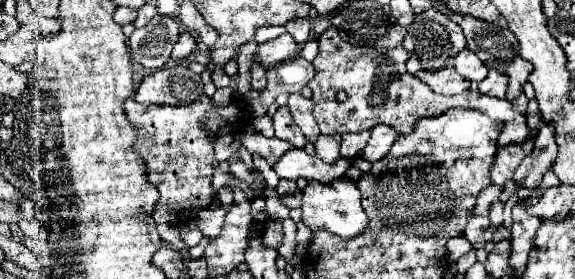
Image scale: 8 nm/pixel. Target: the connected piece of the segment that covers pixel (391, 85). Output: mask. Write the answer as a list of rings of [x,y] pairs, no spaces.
[[[329,26],[319,36],[319,54],[313,60],[317,70],[315,78],[309,82],[313,90],[313,116],[323,134],[345,134],[345,132],[361,132],[371,130],[377,124],[389,124],[399,134],[409,134],[415,126],[415,120],[421,116],[439,116],[445,110],[463,106],[473,108],[489,118],[497,118],[503,122],[499,132],[497,146],[507,144],[523,144],[529,138],[529,126],[525,124],[525,114],[517,112],[517,108],[499,98],[485,96],[481,92],[463,92],[457,96],[441,96],[429,90],[421,80],[407,72],[405,62],[409,52],[403,46],[397,48],[373,48],[373,46],[353,46],[339,36],[335,26]]]

